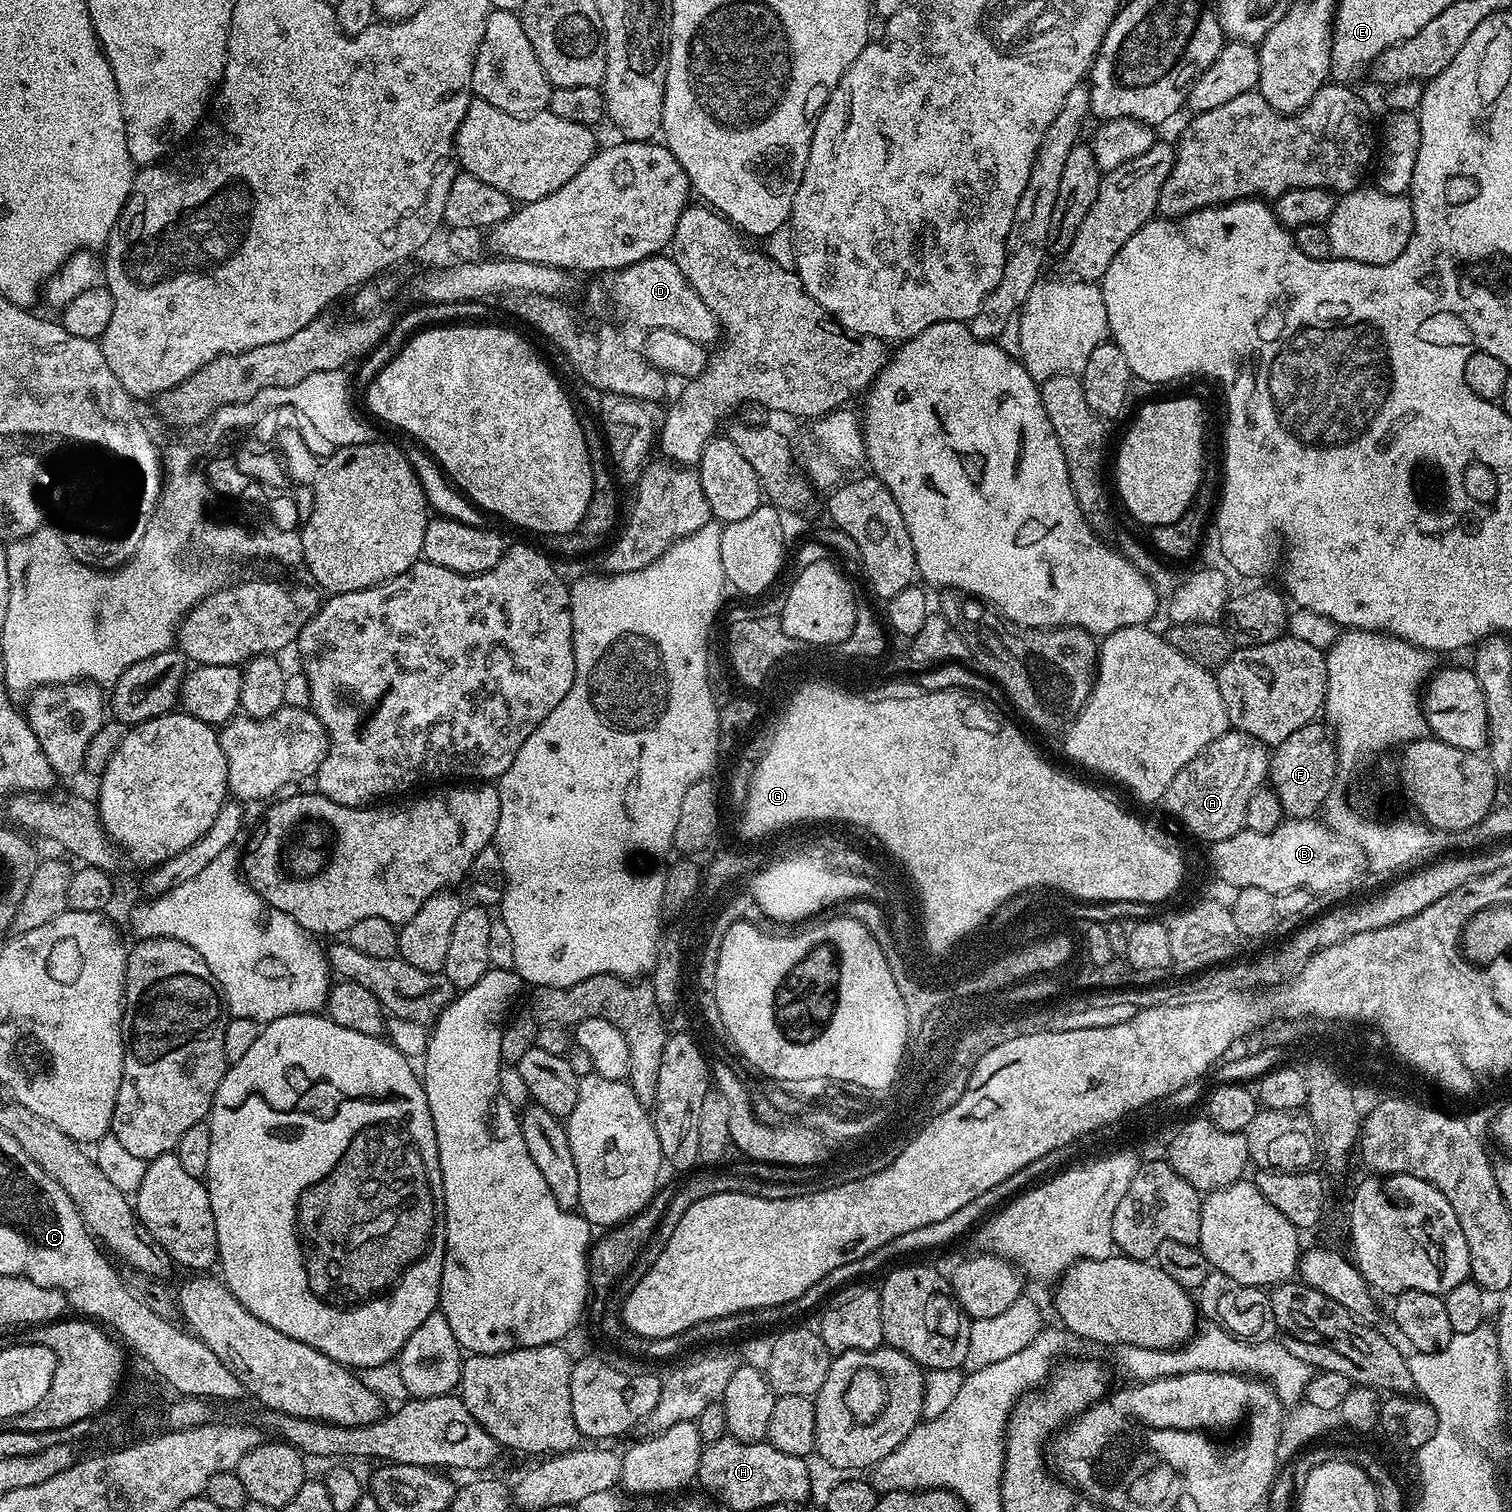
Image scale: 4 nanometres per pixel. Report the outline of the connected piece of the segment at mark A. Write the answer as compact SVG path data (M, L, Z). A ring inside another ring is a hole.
M1223 732L1206 750L1178 770L1164 792L1162 807L1200 840L1215 842L1230 838L1244 828L1246 802L1250 802L1250 794L1268 780L1269 763L1270 752L1262 741L1245 732Z

